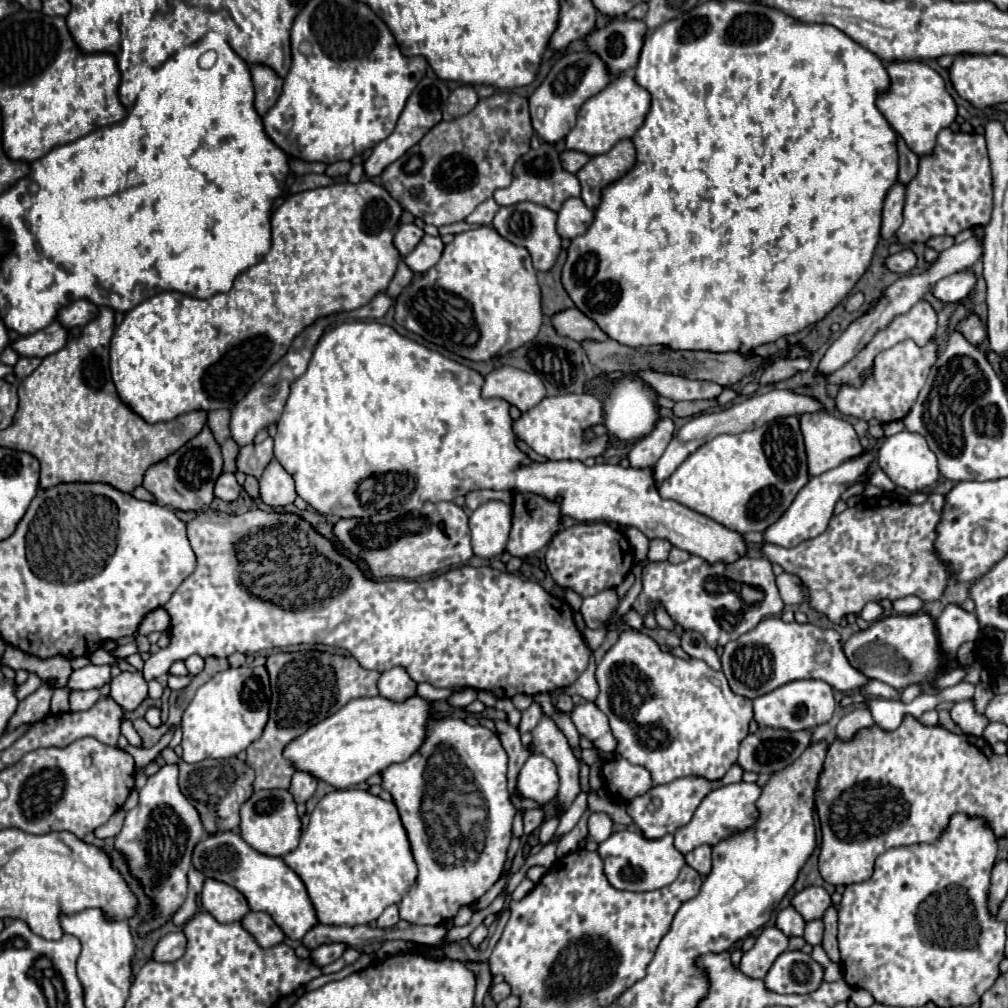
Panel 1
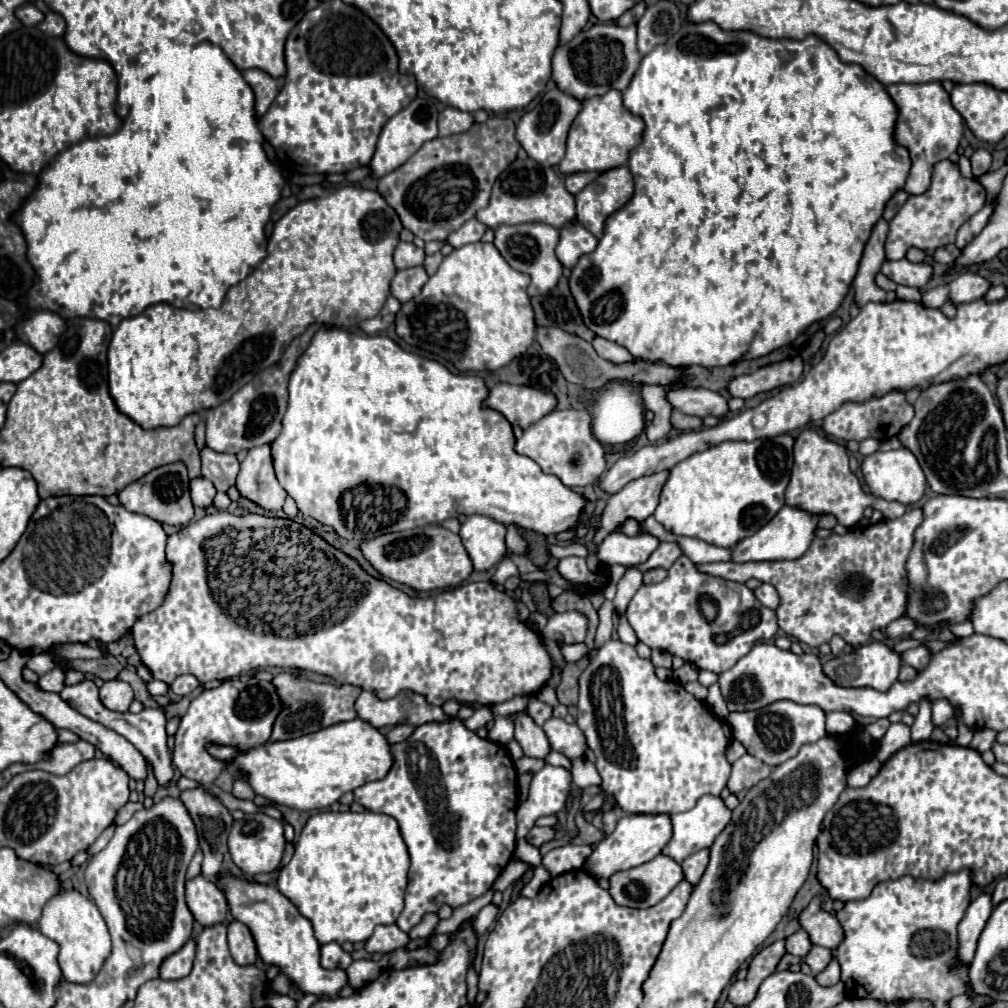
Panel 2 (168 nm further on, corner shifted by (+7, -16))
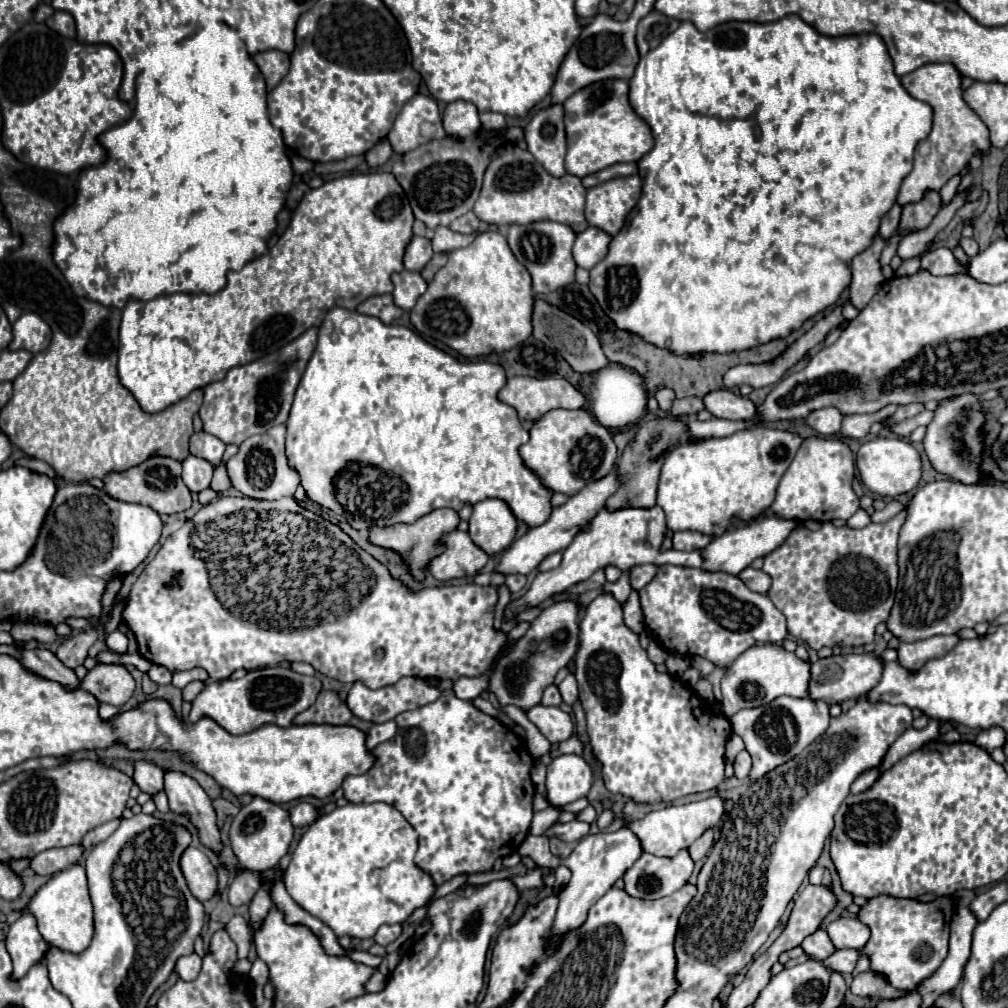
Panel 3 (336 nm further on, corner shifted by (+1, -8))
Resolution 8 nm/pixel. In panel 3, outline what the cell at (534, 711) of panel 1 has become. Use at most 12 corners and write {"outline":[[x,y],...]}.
{"outline":[[549,686],[541,700],[543,706],[559,706],[561,694]]}

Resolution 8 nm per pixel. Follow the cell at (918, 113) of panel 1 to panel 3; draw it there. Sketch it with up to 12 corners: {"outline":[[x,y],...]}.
{"outline":[[931,62],[901,78],[933,108],[929,152],[915,152],[897,202],[921,200],[985,152],[987,126],[961,76]]}

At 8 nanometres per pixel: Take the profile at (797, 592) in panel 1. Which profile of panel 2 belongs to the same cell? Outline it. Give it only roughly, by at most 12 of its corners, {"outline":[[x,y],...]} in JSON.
{"outline":[[771,584],[753,590],[763,606],[775,610],[779,594]]}

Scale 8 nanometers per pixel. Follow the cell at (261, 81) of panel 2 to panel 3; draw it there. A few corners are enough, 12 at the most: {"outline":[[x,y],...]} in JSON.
{"outline":[[279,50],[253,56],[271,92],[289,72],[289,56]]}

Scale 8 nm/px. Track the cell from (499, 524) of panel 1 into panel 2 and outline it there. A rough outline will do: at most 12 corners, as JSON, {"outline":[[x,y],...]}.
{"outline":[[473,514],[461,540],[475,570],[505,556],[507,528]]}

